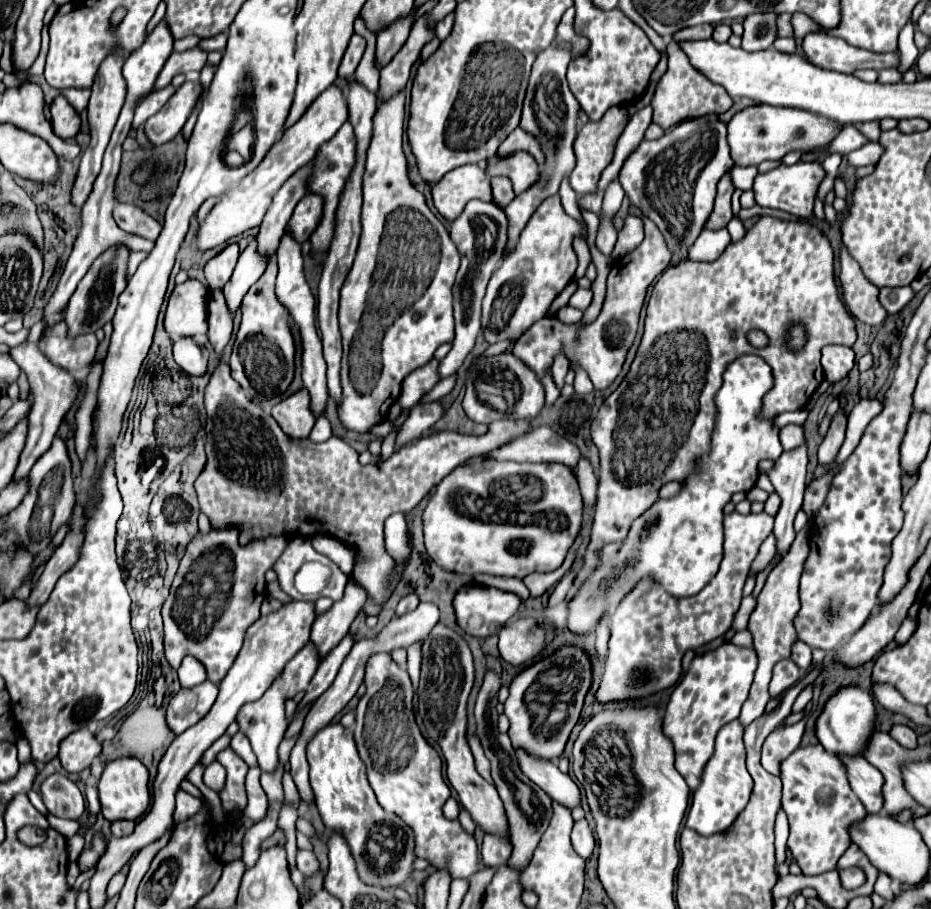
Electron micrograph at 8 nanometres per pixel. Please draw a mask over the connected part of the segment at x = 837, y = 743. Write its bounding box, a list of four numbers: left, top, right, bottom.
[816,686,876,754]

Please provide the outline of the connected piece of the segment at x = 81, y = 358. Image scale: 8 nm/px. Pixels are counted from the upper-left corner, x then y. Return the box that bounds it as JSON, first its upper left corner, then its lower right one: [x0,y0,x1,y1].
[40,320,98,372]

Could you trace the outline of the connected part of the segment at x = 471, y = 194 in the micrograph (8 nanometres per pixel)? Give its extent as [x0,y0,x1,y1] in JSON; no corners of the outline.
[432,164,492,222]

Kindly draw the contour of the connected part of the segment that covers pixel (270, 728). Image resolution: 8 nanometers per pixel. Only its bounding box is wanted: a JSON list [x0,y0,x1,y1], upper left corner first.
[236,644,320,772]

